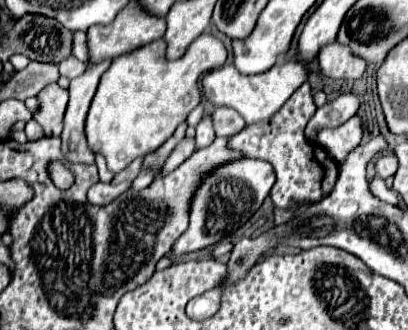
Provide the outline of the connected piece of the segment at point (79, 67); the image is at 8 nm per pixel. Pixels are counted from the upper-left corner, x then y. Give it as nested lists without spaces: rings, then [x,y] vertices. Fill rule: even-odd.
[[[71,56],[71,58],[67,58],[67,62],[61,62],[59,64],[59,74],[61,76],[67,76],[69,80],[73,80],[73,78],[81,76],[85,72],[85,68],[87,66],[83,62],[79,62],[75,56]]]

